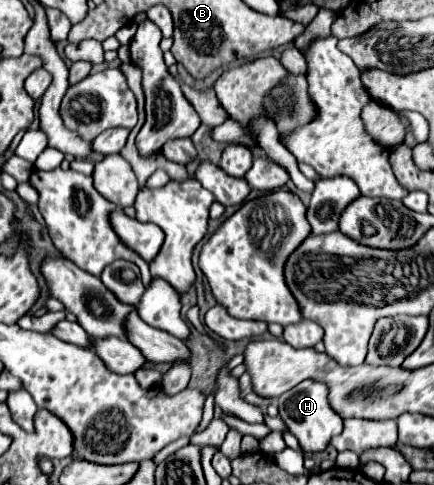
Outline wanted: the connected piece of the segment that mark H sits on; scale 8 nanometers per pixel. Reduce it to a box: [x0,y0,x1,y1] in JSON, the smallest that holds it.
[278,379,342,453]

